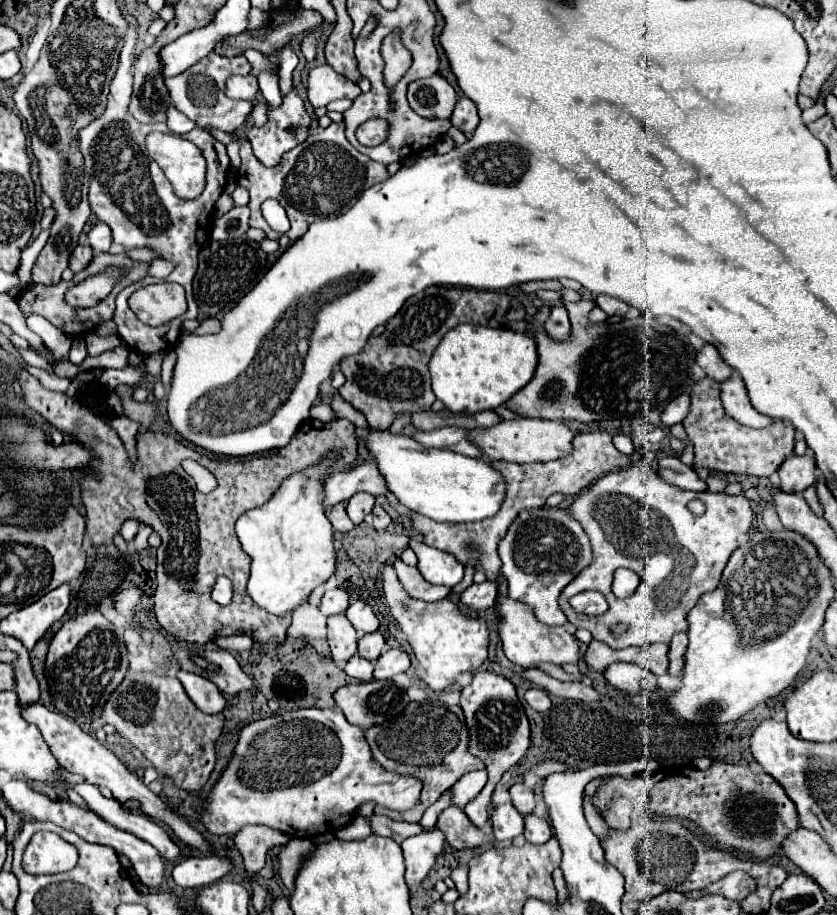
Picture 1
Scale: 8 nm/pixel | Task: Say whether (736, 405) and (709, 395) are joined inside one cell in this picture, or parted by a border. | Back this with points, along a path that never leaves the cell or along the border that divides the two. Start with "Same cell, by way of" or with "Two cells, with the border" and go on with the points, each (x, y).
Two cells, with the border (721, 383), (721, 400), (727, 414), (731, 418), (740, 422), (743, 426), (756, 429), (773, 425), (774, 419)

